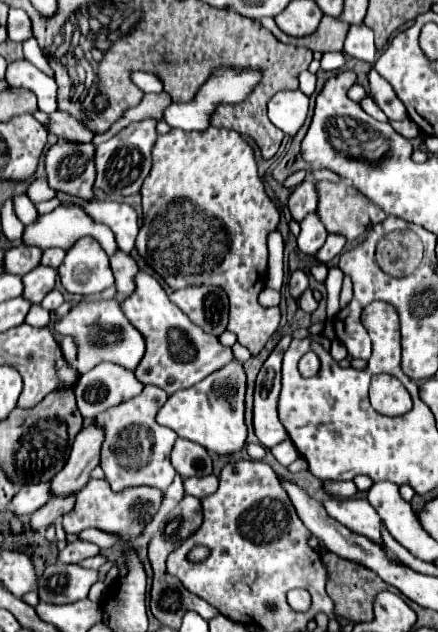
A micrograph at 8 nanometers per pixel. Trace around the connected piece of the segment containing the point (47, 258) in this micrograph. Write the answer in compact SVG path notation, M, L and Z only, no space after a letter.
M44 249L42 251L42 259L40 259L40 265L52 265L54 269L62 263L64 259L64 249Z

